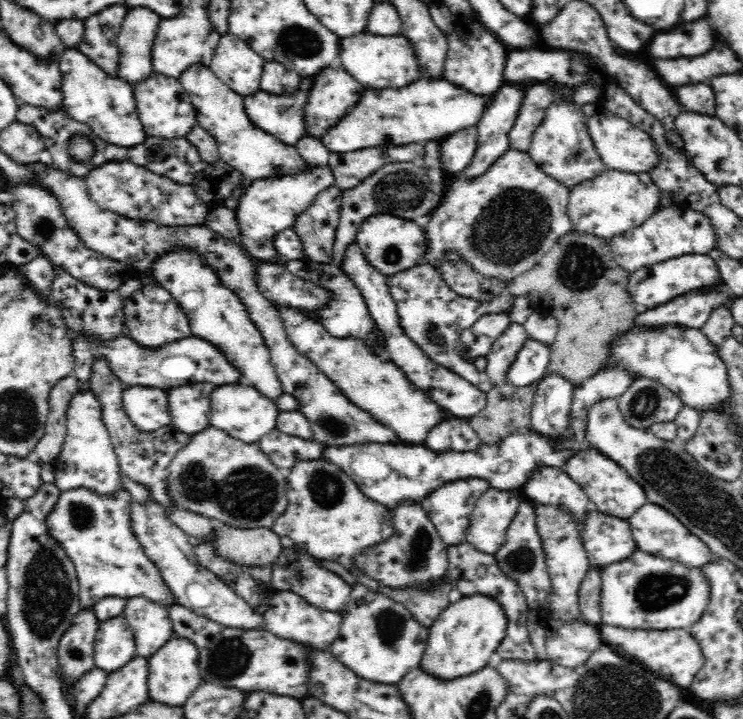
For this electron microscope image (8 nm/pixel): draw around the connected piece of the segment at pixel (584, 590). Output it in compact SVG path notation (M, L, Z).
M591 567L584 576L578 594L578 609L583 620L600 623L601 569Z

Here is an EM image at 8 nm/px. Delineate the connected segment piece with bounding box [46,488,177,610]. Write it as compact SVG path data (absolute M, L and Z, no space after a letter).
M77 488L61 492L58 502L54 504L54 510L46 516L48 534L60 544L74 563L79 582L80 610L90 609L100 599L106 597L123 599L146 597L167 607L177 603L169 586L160 577L158 567L142 551L134 531L130 528L130 500L132 500L130 493L123 488L107 497L98 495L90 489Z

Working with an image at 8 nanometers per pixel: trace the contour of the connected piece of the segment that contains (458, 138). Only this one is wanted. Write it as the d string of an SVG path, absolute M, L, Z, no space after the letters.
M477 127L464 128L460 132L439 141L441 162L445 174L460 174L470 164L477 148Z

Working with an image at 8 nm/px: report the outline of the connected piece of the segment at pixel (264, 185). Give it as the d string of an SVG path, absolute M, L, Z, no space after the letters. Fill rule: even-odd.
M311 165L308 172L296 176L258 179L244 185L237 194L237 208L234 209L240 227L238 244L249 257L254 257L262 263L283 263L274 247L276 236L284 229L293 228L298 216L314 203L316 195L334 185L334 176L329 167L314 165Z

